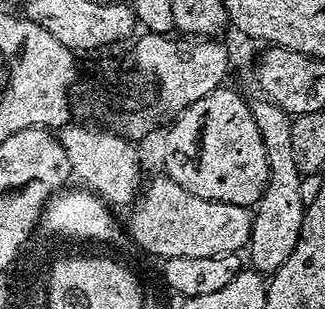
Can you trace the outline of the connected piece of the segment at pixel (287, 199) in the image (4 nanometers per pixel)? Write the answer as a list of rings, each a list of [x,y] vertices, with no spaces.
[[[263,99],[251,102],[254,123],[258,123],[258,131],[262,135],[262,143],[266,147],[266,167],[268,168],[268,182],[262,191],[262,195],[256,200],[254,206],[254,216],[252,219],[252,234],[246,246],[246,257],[250,260],[251,268],[261,275],[271,275],[290,259],[294,247],[300,238],[302,231],[302,219],[304,218],[305,205],[301,200],[301,188],[299,183],[302,175],[298,171],[298,163],[294,163],[294,146],[290,144],[290,127],[292,117],[282,108],[275,105],[273,101]]]

